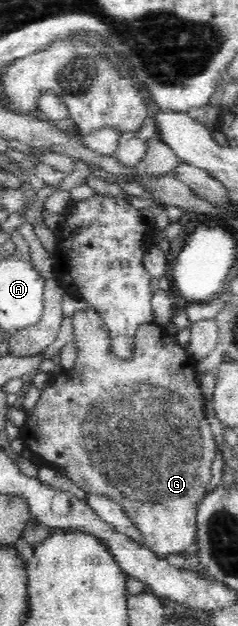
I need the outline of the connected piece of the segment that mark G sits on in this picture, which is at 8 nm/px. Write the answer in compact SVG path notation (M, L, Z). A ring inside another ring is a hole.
M86 307L73 314L74 340L78 350L75 365L71 368L72 382L56 382L56 374L49 387L41 392L41 397L21 428L21 438L24 442L25 452L42 456L50 467L60 470L63 468L66 476L75 482L80 489L88 495L97 494L111 498L126 511L126 515L132 519L137 530L145 539L145 544L159 557L165 558L169 554L181 553L193 550L197 542L197 508L206 496L206 489L210 485L212 460L216 456L216 441L210 429L210 423L206 419L204 396L202 395L198 373L195 370L195 359L188 355L187 349L180 346L178 338L172 337L166 328L156 322L140 324L136 329L136 352L128 359L118 357L112 349L112 340L109 330L105 326L101 314L92 307Z

